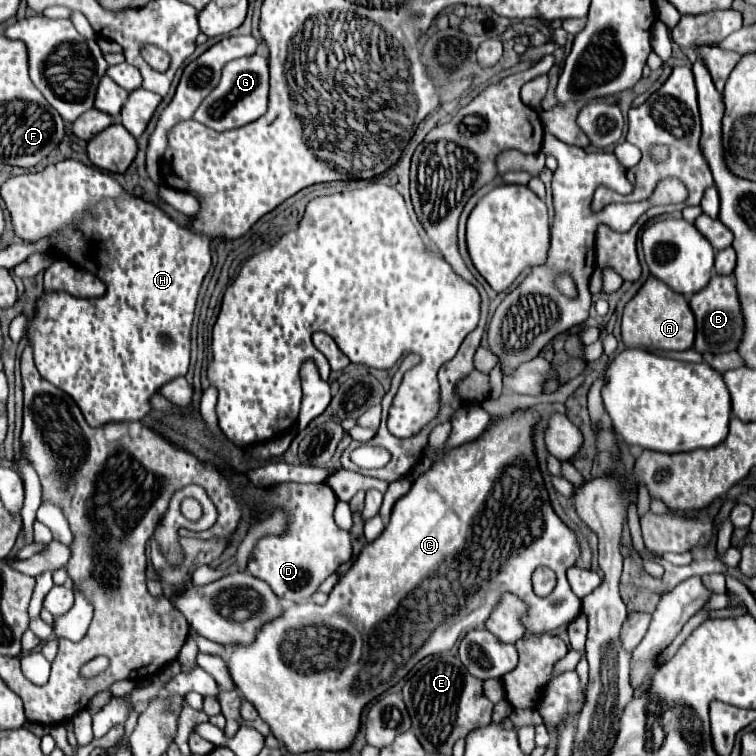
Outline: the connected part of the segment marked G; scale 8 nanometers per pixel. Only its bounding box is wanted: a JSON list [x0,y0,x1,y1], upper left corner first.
[193,54,269,132]

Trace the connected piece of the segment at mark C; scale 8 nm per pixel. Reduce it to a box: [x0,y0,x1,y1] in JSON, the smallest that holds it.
[227,408,581,752]

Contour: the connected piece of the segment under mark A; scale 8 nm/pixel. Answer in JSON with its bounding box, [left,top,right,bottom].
[621,276,695,350]

